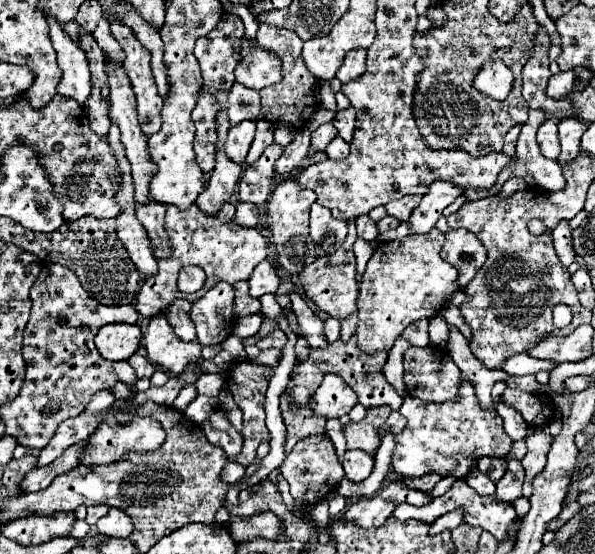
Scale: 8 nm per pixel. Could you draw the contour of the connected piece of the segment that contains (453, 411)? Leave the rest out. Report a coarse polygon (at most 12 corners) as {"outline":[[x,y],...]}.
{"outline":[[470,381],[454,401],[404,397],[402,477],[464,479],[512,441]]}

